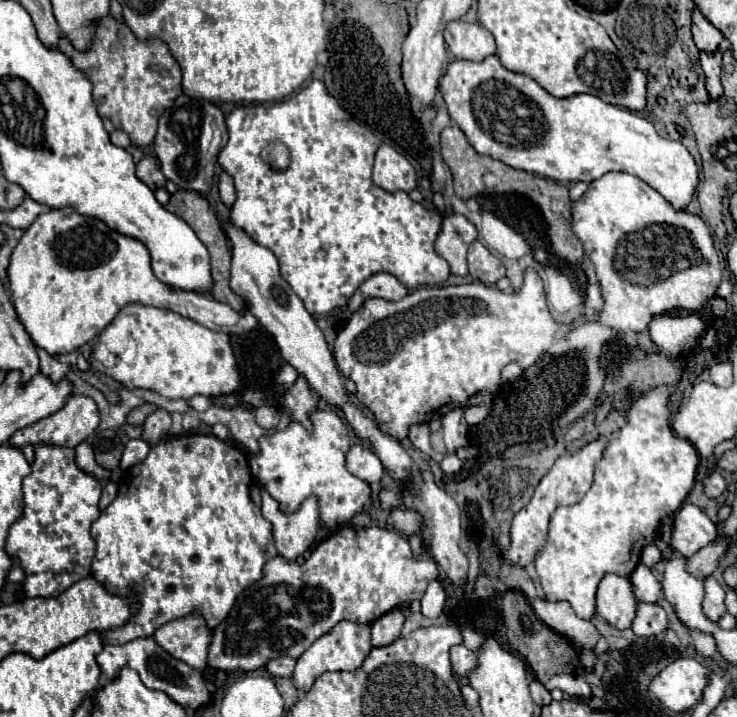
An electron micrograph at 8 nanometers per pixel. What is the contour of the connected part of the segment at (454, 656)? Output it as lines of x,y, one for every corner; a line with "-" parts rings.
459,644
459,646
451,648
451,664
453,664
453,670
459,676
467,676
469,672
473,672
477,668
479,662
477,662
477,654
475,652
471,652
469,648

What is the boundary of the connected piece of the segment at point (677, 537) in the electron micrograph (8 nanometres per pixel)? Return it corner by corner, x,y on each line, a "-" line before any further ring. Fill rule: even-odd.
683,504
673,514
671,526
671,546
685,558
693,556
701,546
711,544
717,538
717,526
707,518
707,514
693,506

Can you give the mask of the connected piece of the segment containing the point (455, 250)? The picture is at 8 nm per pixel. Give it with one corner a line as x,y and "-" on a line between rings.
449,214
443,218
443,228
435,242
435,250
443,256
451,272
457,276
467,276
467,248
477,238
477,228
459,214

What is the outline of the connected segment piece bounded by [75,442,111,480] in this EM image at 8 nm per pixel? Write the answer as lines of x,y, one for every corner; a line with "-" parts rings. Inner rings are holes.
82,442
75,448
75,460
79,468
98,480
109,479
111,476
111,472
107,472
96,463
94,450
86,442

